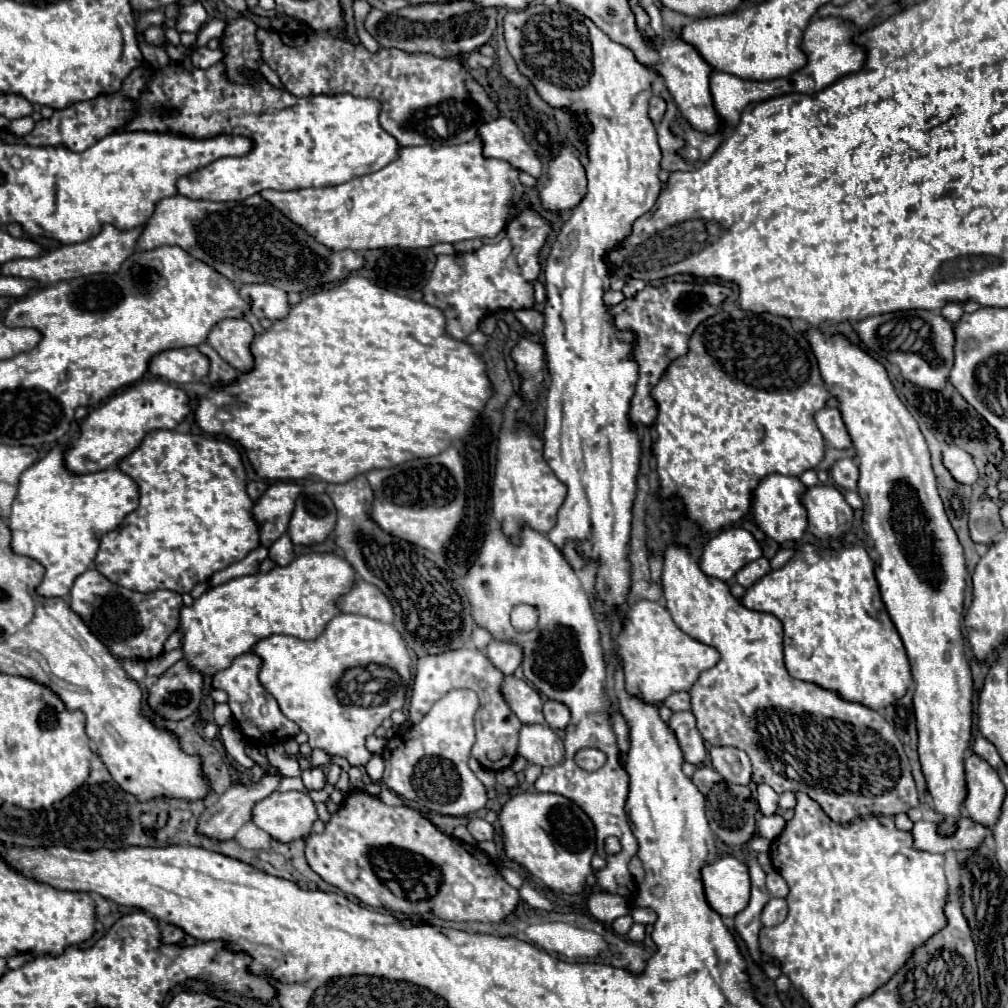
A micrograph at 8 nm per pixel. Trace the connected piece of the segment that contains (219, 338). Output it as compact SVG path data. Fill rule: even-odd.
M236 317L218 321L208 335L208 343L218 351L224 361L228 361L234 369L240 371L252 365L252 353L248 353L248 341L252 341L252 337L252 325Z

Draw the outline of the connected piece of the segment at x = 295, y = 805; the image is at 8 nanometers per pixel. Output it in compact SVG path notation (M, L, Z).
M274 791L252 809L252 823L280 843L306 837L316 819L312 799L300 791Z

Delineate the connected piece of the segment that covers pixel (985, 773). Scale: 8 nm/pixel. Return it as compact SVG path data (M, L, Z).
M976 753L968 755L964 765L966 765L966 787L968 787L964 807L968 809L970 817L976 823L992 827L1000 813L1006 787L1000 781L998 773L988 765L988 761L978 757Z

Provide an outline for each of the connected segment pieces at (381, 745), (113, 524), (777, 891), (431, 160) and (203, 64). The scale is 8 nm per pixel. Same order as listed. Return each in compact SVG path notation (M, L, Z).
M371 735L366 739L366 748L371 752L371 753L378 753L381 754L386 747L388 741L392 737L386 737L385 739L383 738L378 738L375 735Z
M54 447L42 461L28 467L20 475L8 527L12 531L12 551L36 559L46 569L36 593L42 597L66 597L74 579L94 561L100 537L116 529L136 507L138 487L120 469L70 475L64 469L60 447Z
M776 871L766 875L766 889L768 889L770 897L786 897L788 895L788 885Z
M480 139L462 145L424 145L402 147L398 157L384 169L354 177L348 183L320 189L298 191L262 191L260 195L278 207L292 223L302 227L318 243L330 251L366 251L382 247L432 247L434 243L456 243L476 237L496 237L508 219L512 185L518 181L518 171L500 159L488 159L482 155Z
M206 46L199 47L193 51L191 61L195 67L206 69L220 61L224 57L223 54L222 49L211 50Z

